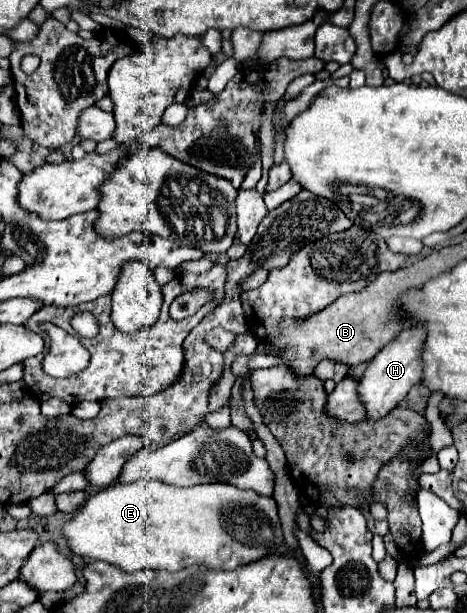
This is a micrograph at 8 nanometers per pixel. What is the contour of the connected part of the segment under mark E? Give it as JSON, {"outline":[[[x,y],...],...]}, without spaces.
{"outline":[[[136,480],[132,484],[114,484],[96,492],[94,496],[88,496],[76,516],[62,526],[62,536],[68,544],[68,552],[82,558],[108,562],[124,572],[146,568],[178,572],[180,568],[192,564],[206,564],[216,570],[234,570],[240,564],[276,554],[276,546],[282,542],[274,498],[260,496],[254,490],[240,490],[232,484],[200,484],[178,488],[146,480]]]}

